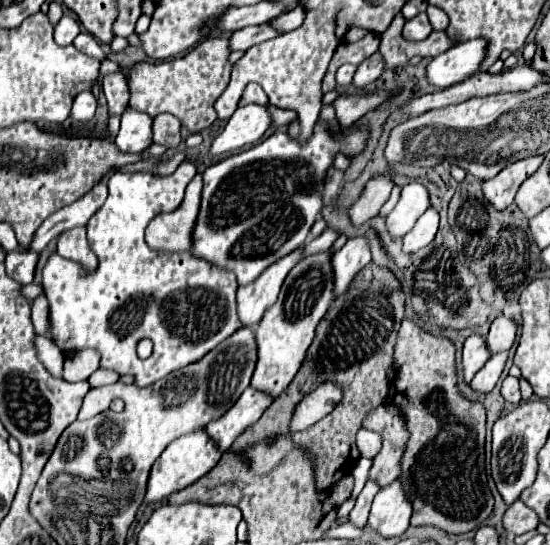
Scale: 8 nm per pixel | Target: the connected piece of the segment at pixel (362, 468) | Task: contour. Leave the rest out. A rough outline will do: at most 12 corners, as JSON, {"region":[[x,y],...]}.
{"region":[[361,457],[350,471],[354,488],[350,499],[356,498],[368,479],[372,461]]}

